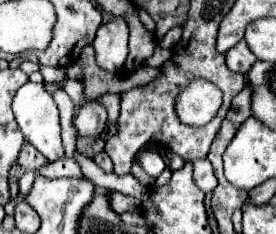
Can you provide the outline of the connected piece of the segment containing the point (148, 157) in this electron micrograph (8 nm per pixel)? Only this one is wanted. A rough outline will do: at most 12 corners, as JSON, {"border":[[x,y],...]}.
{"border":[[145,152],[138,162],[154,178],[166,168],[158,152]]}

